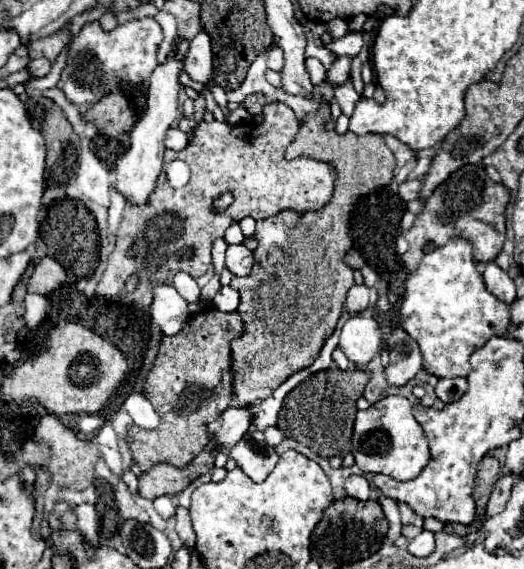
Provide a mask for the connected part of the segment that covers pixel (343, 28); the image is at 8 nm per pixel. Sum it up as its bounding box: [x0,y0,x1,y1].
[331,19,349,39]

